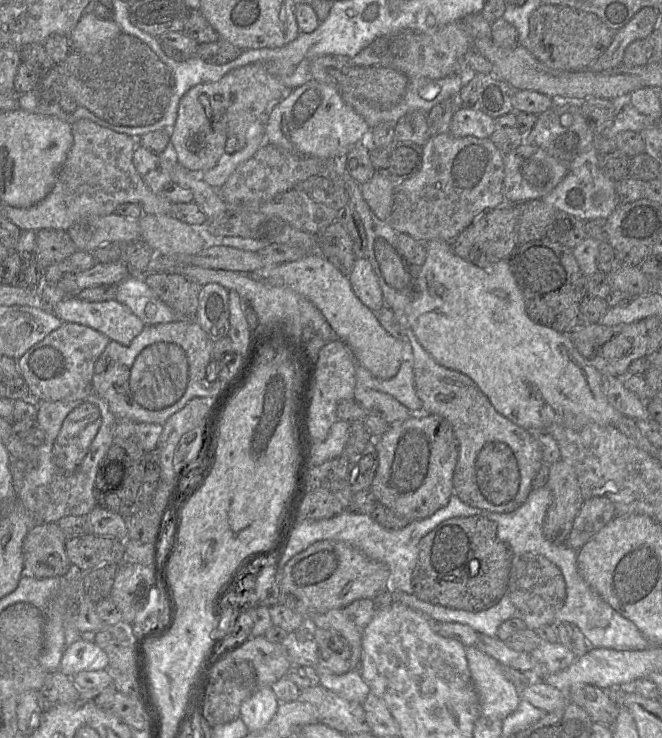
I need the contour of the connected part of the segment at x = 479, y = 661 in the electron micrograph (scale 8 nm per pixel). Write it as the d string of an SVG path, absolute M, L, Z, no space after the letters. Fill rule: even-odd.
M475 646L466 647L466 659L479 698L480 714L503 720L521 701L518 689L507 680L502 665Z

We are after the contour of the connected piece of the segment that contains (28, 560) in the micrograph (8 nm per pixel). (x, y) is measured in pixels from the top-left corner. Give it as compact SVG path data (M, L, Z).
M35 523L22 544L22 576L45 579L72 571L66 552L67 540L58 523Z

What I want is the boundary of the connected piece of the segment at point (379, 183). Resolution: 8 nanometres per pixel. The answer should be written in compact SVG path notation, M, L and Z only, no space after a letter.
M375 172L368 182L360 185L361 193L371 210L381 220L390 216L395 184L388 178Z

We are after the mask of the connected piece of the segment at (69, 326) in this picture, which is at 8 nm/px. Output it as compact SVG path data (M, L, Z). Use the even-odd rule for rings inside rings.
M64 322L49 333L16 361L34 401L75 401L94 393L94 367L109 342L103 333L71 322Z

